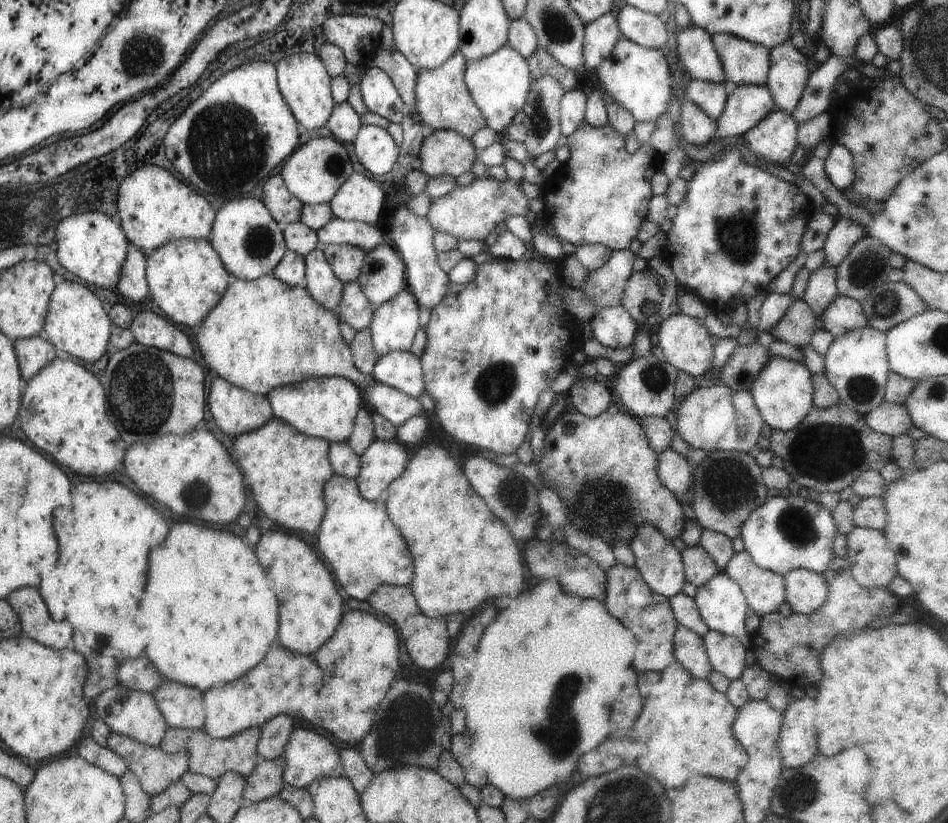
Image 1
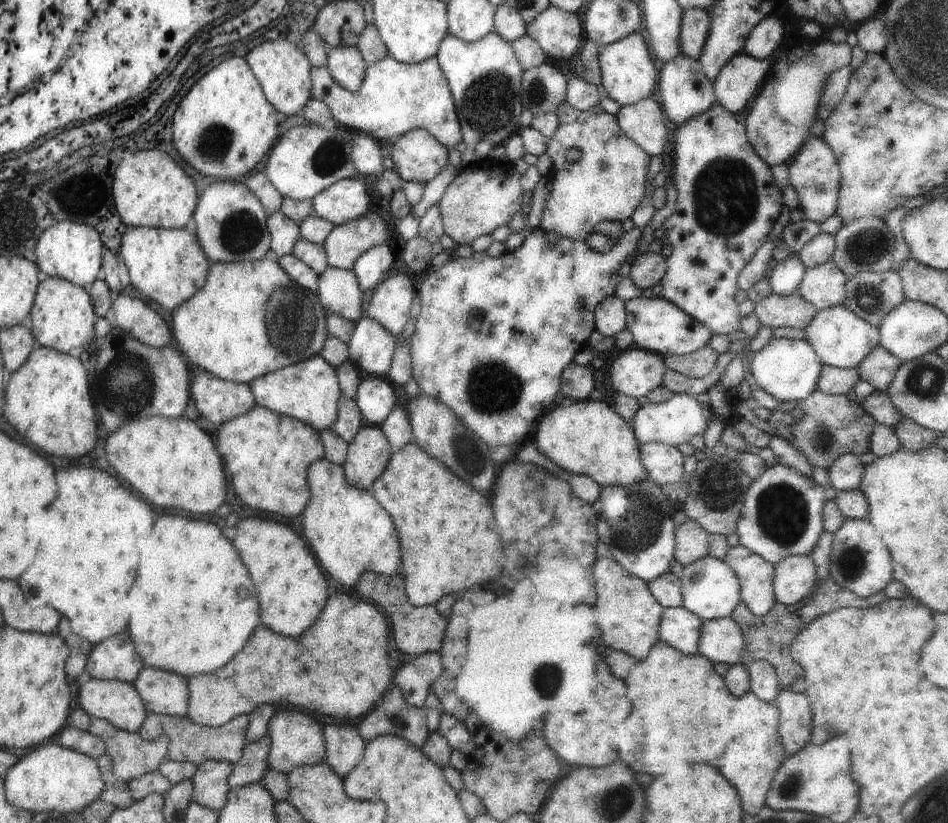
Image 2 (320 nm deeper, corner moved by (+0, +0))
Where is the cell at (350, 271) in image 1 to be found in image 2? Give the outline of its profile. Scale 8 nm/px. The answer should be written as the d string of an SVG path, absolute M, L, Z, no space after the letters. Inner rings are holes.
M370 213L336 226L324 245L330 267L352 269L369 248L382 243L397 245L398 238L378 213Z

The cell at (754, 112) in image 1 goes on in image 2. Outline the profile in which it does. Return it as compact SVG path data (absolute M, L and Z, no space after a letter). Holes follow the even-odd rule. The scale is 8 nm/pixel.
M746 52L735 54L720 70L713 81L716 102L732 114L744 113L750 106L753 98L758 94L762 82L770 70L771 62L767 59L760 60Z

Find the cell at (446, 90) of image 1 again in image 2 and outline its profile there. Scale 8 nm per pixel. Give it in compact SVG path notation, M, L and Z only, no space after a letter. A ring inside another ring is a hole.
M390 55L385 56L366 67L365 80L356 92L339 85L325 66L313 67L311 76L312 98L328 106L334 123L338 122L346 128L349 126L358 133L366 133L378 142L398 138L414 129L427 130L447 149L455 148L464 139L456 101L436 57L406 64L394 60Z

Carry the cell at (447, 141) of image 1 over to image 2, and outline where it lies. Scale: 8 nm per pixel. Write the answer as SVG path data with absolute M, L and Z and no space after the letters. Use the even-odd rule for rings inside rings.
M414 129L397 138L390 158L397 177L405 181L430 182L448 165L448 151L427 130Z

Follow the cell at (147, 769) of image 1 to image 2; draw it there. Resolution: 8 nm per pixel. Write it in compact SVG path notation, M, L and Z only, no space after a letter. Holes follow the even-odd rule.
M92 719L87 731L94 733L94 736L99 736L105 741L106 754L111 758L112 772L118 780L128 782L137 779L147 772L157 770L160 764L168 758L168 737L161 736L157 739L147 741L139 733L123 731L106 719Z

